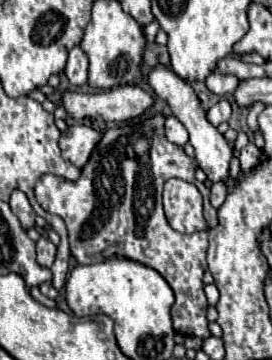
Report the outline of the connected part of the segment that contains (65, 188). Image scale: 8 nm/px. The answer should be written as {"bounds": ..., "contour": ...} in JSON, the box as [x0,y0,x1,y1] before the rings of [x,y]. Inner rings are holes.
{"bounds":[34,117,218,339],"contour":[[[152,117],[134,125],[108,129],[92,151],[78,181],[44,175],[38,179],[34,191],[42,209],[64,219],[70,235],[70,251],[80,265],[124,257],[156,269],[176,295],[176,303],[172,305],[174,331],[186,337],[194,335],[206,339],[210,331],[202,275],[208,267],[208,231],[218,225],[218,221],[216,209],[208,201],[210,189],[194,177],[196,169],[196,159],[188,157],[180,145],[166,139],[164,117]],[[172,177],[196,185],[204,197],[204,219],[208,227],[198,231],[198,241],[186,233],[174,231],[164,217],[162,187]]]}

